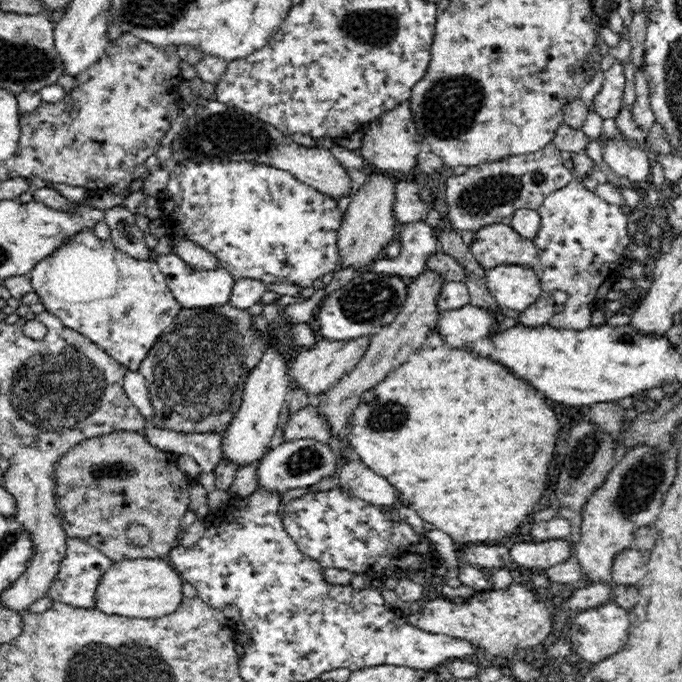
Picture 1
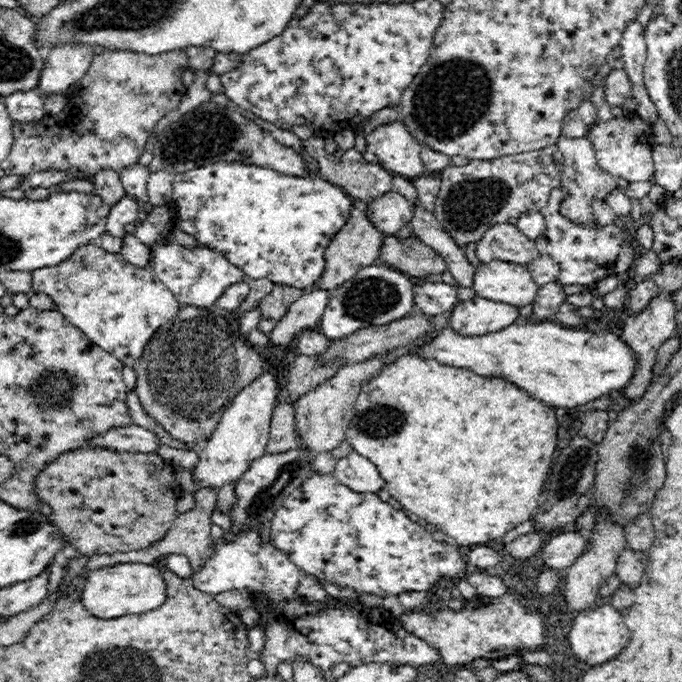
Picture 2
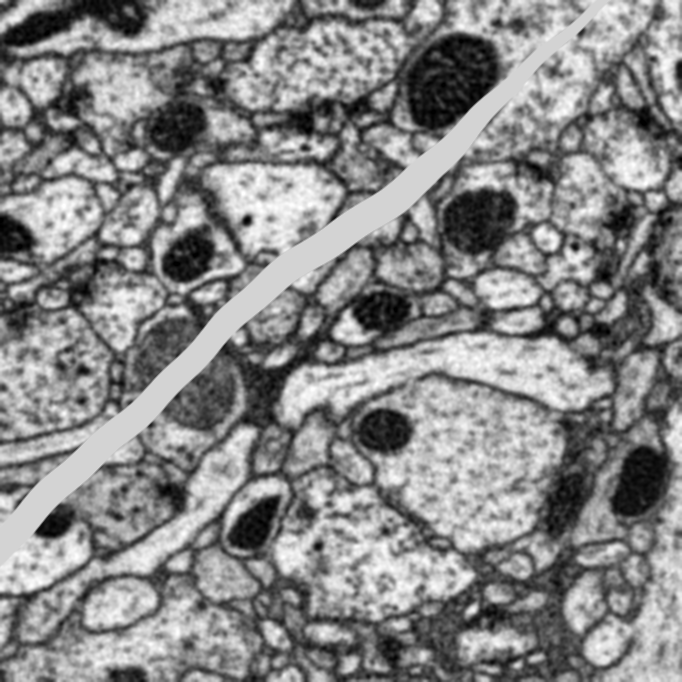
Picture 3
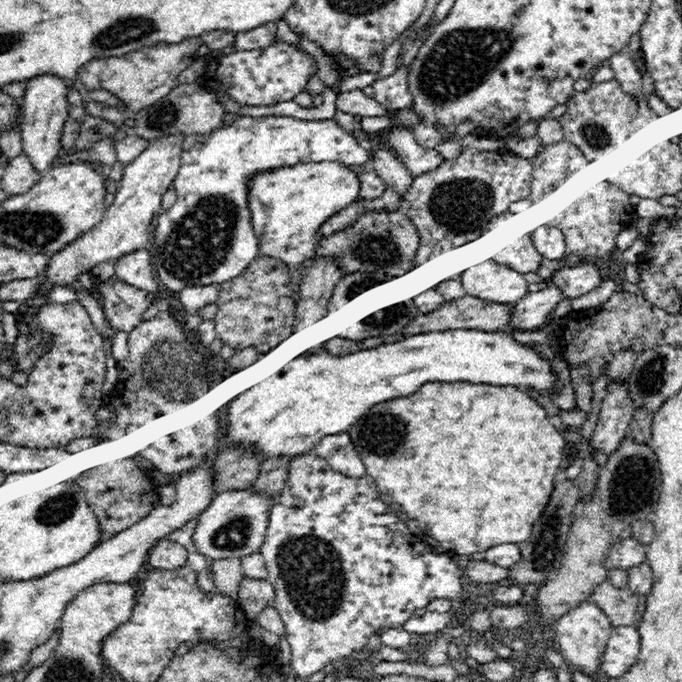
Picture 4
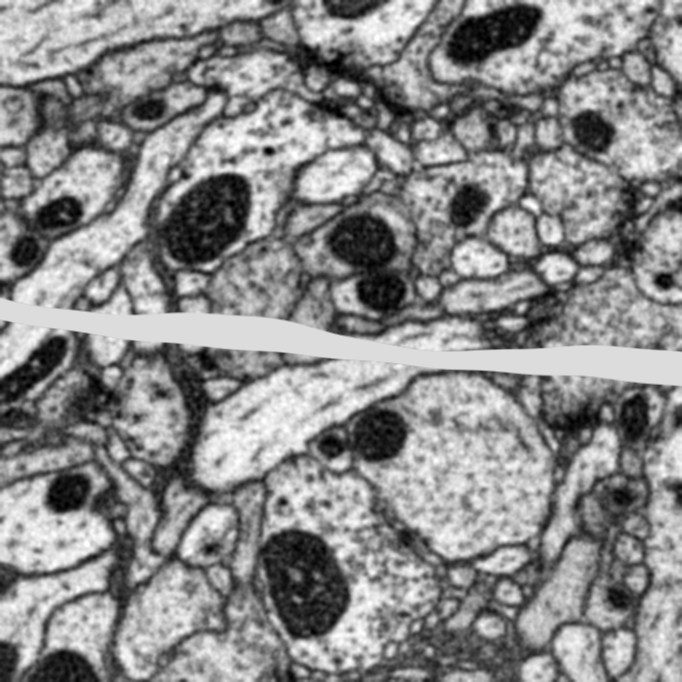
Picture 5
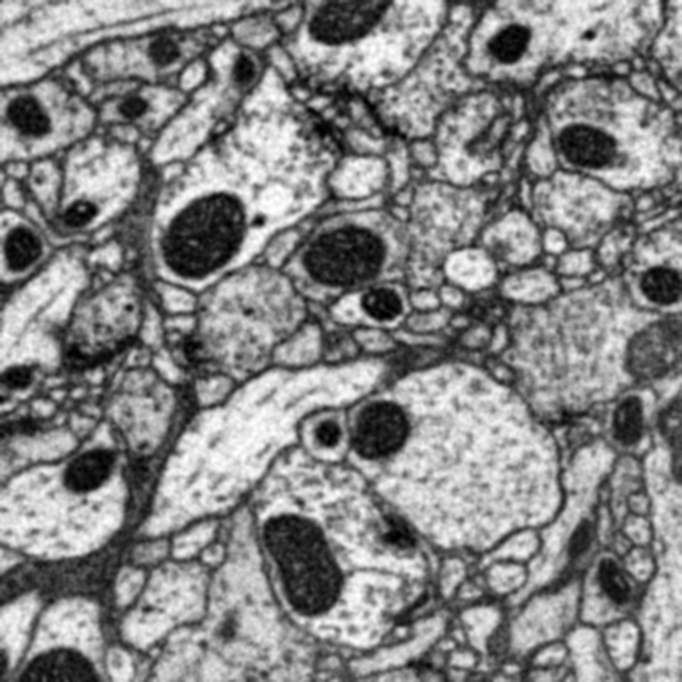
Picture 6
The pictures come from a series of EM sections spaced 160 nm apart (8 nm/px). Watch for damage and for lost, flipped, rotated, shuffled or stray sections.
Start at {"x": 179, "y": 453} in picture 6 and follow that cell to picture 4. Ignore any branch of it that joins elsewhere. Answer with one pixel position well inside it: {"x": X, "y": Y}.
{"x": 295, "y": 405}

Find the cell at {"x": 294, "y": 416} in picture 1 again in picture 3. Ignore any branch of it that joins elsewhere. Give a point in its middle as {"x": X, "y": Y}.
{"x": 267, "y": 454}

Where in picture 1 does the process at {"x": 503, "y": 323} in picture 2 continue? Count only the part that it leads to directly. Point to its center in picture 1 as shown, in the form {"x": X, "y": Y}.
{"x": 462, "y": 328}

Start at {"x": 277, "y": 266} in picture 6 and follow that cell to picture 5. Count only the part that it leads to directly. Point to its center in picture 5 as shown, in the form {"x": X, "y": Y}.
{"x": 305, "y": 219}

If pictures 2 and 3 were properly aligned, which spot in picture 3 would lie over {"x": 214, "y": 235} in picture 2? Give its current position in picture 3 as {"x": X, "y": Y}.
{"x": 207, "y": 228}

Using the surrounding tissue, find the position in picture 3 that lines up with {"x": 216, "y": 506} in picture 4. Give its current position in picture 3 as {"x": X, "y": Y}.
{"x": 222, "y": 510}

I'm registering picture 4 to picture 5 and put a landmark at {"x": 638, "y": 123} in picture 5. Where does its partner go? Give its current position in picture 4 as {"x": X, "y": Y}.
{"x": 632, "y": 126}

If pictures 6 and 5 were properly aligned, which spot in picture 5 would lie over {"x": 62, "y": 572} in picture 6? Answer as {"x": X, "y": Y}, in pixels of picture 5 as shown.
{"x": 61, "y": 580}

